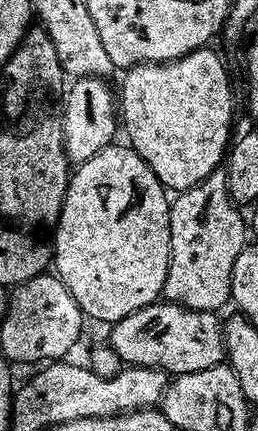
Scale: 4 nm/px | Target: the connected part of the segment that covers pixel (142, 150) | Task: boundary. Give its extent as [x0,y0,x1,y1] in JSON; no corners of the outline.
[118,47,233,190]

